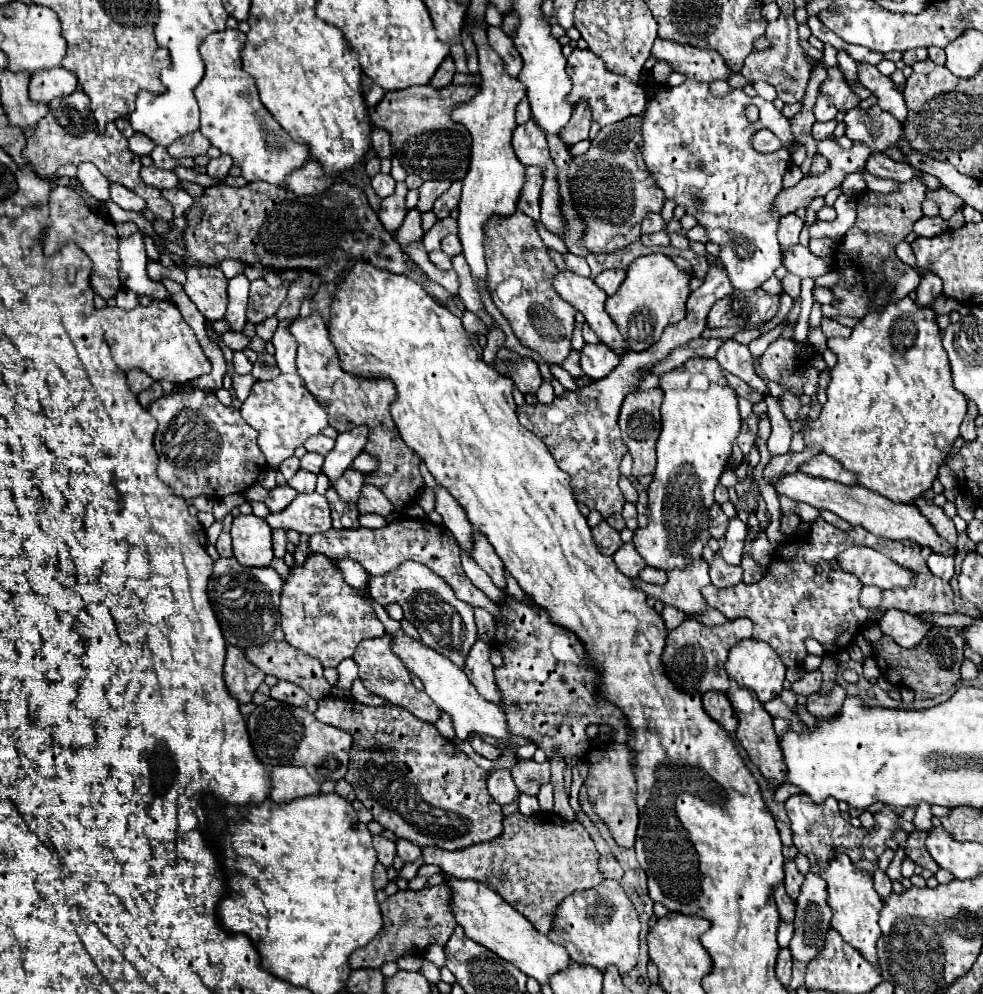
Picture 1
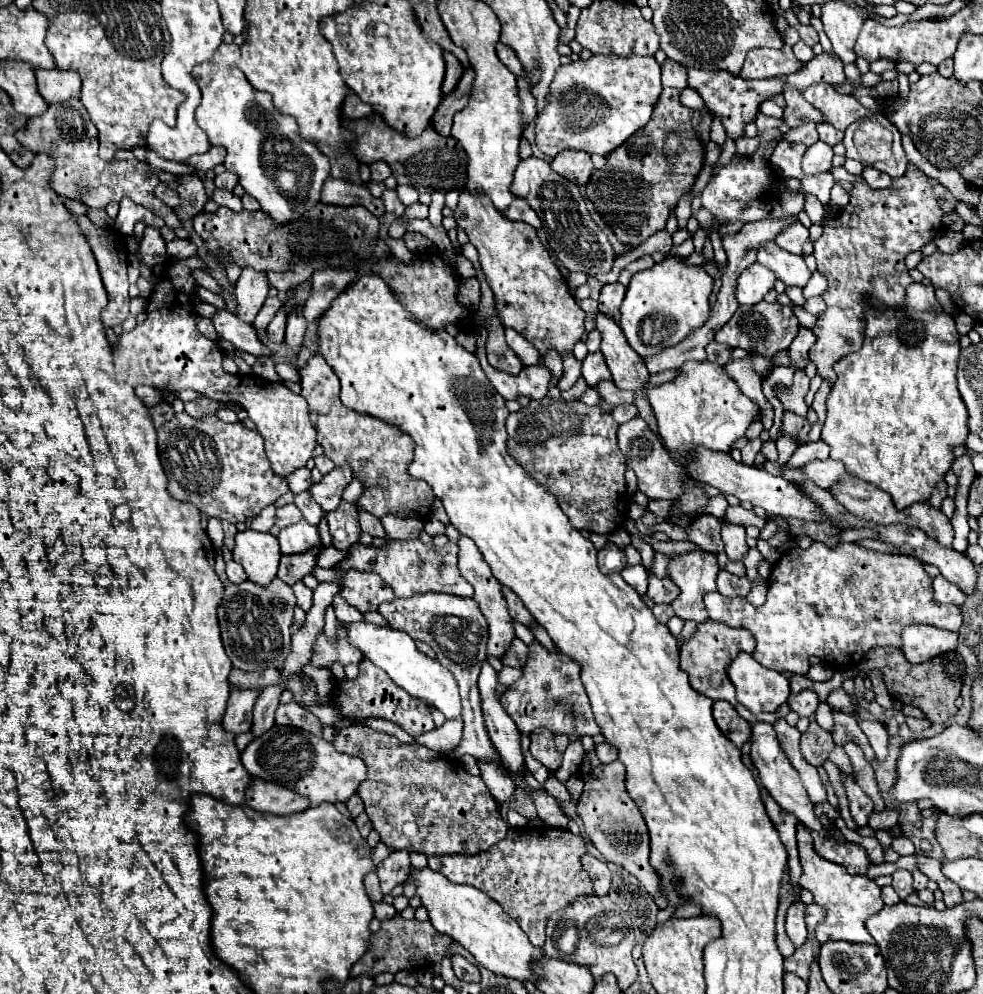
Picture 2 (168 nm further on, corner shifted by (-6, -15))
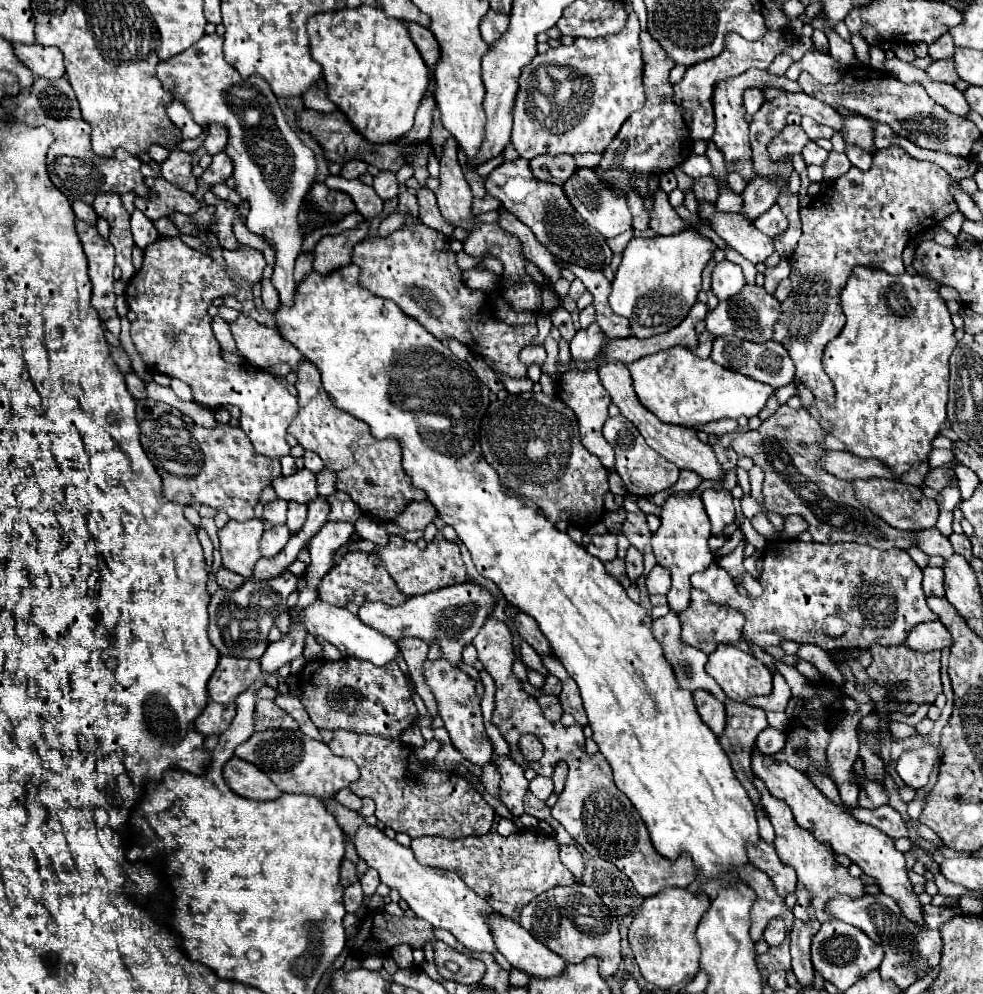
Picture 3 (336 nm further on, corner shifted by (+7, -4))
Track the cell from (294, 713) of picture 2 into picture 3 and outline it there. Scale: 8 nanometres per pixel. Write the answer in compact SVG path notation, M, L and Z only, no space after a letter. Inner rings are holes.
M257 700L255 708L255 730L265 728L289 728L297 730L297 720L289 716L289 712L281 712L281 708L273 700Z

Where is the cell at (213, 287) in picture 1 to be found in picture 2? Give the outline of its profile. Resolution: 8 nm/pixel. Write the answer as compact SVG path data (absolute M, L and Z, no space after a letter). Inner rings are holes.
M220 309L214 317L212 317L212 323L216 327L216 333L220 339L226 339L230 341L236 349L240 351L246 351L254 357L272 357L274 351L268 349L256 335L256 329L248 323L242 323L236 315L232 315L228 309Z

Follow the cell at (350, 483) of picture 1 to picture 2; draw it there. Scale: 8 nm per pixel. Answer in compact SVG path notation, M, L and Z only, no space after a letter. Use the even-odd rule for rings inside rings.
M360 509L360 527L362 527L364 533L368 533L368 535L372 535L372 537L388 539L388 535L386 535L380 519L374 517L374 515L370 515L370 513L366 513L366 511L362 511L362 509Z

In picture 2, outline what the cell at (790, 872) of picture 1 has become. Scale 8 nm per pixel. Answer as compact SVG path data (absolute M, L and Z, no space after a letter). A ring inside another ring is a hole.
M794 903L788 909L788 917L786 917L786 935L790 937L790 941L794 943L794 947L802 947L806 943L806 923L804 923L804 911L806 905Z

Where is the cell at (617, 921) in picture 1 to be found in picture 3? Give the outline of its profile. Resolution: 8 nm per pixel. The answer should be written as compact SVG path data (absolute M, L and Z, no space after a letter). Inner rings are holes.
M575 882L571 886L557 886L533 898L523 908L519 924L525 926L535 940L571 964L577 964L587 956L595 956L599 960L599 972L603 978L613 976L619 968L619 920L609 912L601 896L585 884Z

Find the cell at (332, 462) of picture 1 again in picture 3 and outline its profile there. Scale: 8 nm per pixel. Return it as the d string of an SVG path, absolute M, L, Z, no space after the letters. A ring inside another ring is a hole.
M307 468L297 470L291 476L279 476L279 480L273 480L271 484L279 498L283 500L295 500L295 502L311 502L317 494L317 474L309 472Z

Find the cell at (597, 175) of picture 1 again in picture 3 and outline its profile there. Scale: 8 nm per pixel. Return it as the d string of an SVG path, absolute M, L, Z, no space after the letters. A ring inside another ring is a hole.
M641 32L641 48L643 48L643 62L645 62L645 74L643 74L643 86L647 94L647 102L641 110L633 112L629 120L621 126L609 148L603 152L603 158L599 166L595 168L601 180L605 180L615 190L625 192L625 200L629 204L629 210L633 214L633 228L635 230L647 230L649 228L649 214L645 212L643 198L633 186L635 176L649 176L653 172L669 172L677 166L681 166L693 148L689 126L683 122L683 106L673 100L673 86L669 82L669 72L675 66L669 56L665 56L665 50L653 40L647 32Z

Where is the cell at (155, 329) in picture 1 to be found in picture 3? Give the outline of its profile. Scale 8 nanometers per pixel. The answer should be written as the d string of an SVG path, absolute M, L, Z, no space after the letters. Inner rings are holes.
M161 236L157 242L145 248L141 270L127 283L125 299L129 310L135 314L135 320L131 322L131 338L147 370L167 374L171 378L183 380L185 384L191 384L193 400L207 408L217 410L227 404L237 406L241 410L241 428L245 428L247 436L253 442L253 448L267 458L281 458L291 450L291 446L287 444L287 428L297 414L297 396L293 396L281 382L277 382L257 366L251 366L247 362L241 366L225 362L221 358L219 342L215 340L211 330L211 316L207 314L207 308L217 296L235 296L235 292L235 282L207 254L189 248L179 240L179 236Z

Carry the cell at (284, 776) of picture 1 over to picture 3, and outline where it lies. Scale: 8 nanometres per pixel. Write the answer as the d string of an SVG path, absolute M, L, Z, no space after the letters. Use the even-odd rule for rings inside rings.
M235 756L223 766L223 778L227 786L243 798L275 800L281 796L281 790L269 780L269 776L265 776L257 766Z

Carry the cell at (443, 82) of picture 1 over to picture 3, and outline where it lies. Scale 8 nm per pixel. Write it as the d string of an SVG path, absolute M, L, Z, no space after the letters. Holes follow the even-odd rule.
M405 22L405 24L409 28L409 34L411 34L417 50L421 52L425 64L433 70L435 64L437 64L437 60L439 60L439 56L441 56L441 48L439 48L433 32L427 30L427 28L421 28L419 24L413 24L413 22Z

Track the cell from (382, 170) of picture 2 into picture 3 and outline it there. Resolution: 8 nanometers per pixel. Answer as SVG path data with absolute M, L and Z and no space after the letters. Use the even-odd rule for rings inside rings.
M351 160L351 162L347 162L343 166L341 176L345 176L345 178L359 178L365 172L367 172L367 164L363 160Z

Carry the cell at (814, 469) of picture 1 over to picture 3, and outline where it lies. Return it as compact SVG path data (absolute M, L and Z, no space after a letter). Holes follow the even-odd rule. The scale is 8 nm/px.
M869 478L869 480L853 480L851 482L855 498L867 506L875 516L879 516L881 520L885 520L887 524L891 524L893 528L899 530L921 530L921 528L933 528L937 522L937 502L927 498L921 488L911 486L911 484L903 484L903 482L893 482L893 480L885 480L885 478Z

